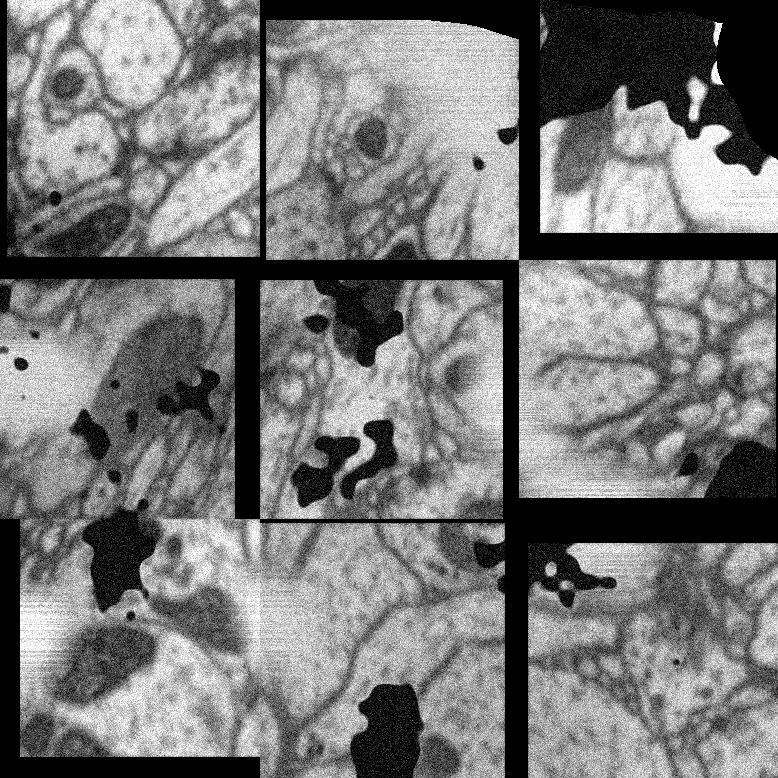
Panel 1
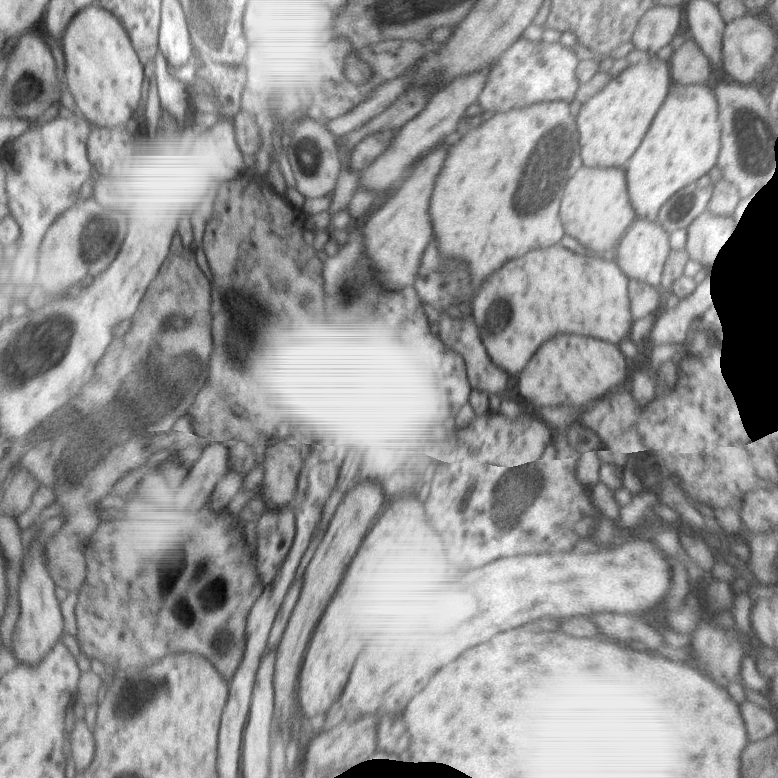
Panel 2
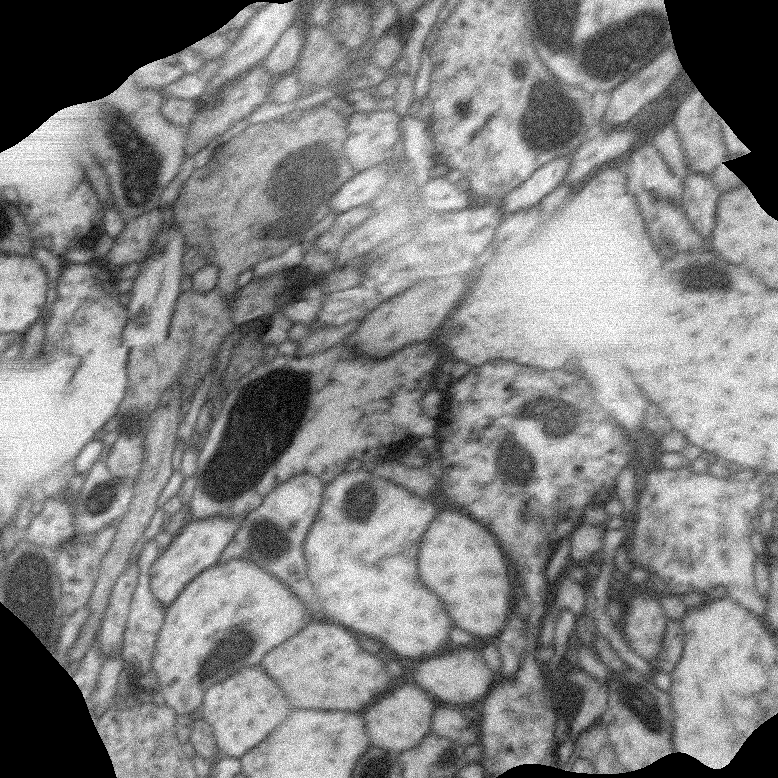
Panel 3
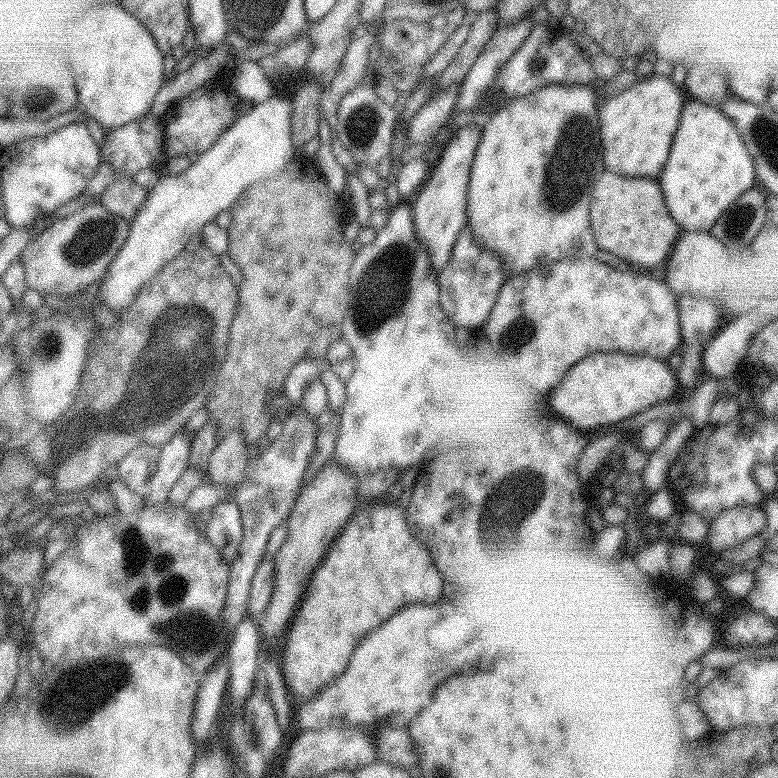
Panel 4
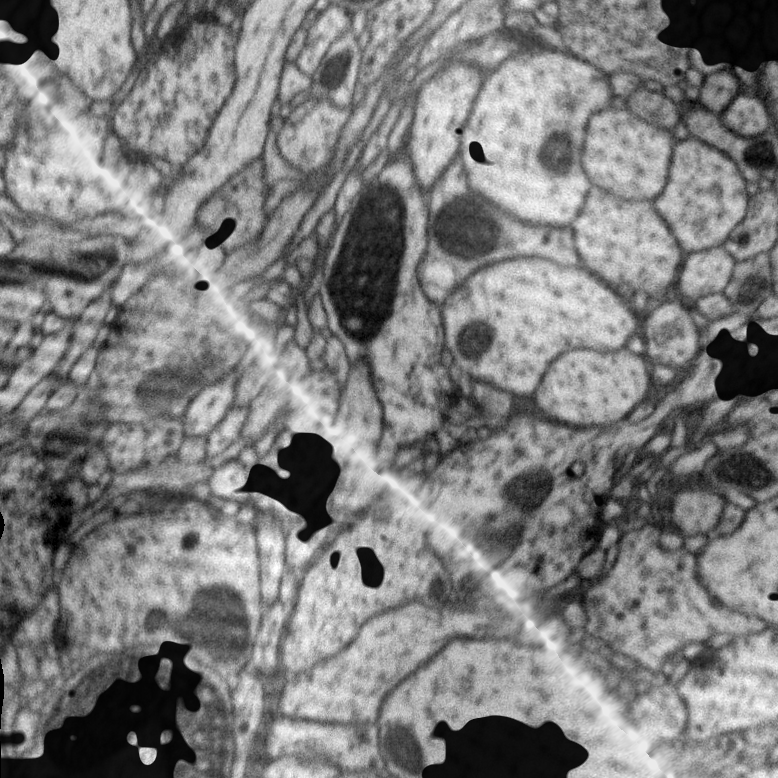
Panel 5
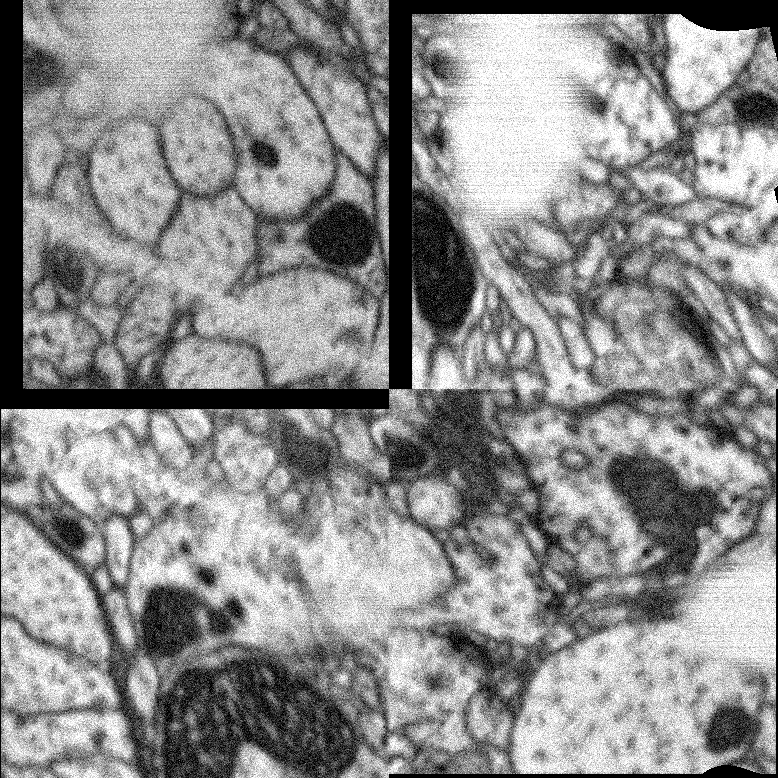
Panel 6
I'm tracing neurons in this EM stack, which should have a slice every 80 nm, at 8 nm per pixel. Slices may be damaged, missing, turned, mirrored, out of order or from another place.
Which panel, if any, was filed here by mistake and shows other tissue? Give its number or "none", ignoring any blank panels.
none

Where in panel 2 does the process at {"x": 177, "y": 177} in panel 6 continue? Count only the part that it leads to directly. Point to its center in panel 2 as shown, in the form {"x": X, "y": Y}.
{"x": 616, "y": 117}

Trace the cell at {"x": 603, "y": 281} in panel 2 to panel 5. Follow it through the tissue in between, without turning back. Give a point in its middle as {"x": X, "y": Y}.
{"x": 501, "y": 330}

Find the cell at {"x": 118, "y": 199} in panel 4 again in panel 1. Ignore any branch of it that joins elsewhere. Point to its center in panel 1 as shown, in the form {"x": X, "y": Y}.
{"x": 148, "y": 187}

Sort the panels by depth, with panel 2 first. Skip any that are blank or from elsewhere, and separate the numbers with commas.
2, 4, 1, 3, 5, 6

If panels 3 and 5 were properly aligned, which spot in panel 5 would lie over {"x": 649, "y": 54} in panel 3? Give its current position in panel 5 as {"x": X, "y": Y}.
{"x": 224, "y": 758}

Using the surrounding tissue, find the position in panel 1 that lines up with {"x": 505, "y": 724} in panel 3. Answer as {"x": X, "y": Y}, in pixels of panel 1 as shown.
{"x": 734, "y": 350}

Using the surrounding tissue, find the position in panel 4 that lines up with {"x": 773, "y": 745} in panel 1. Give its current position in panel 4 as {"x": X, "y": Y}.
{"x": 771, "y": 695}

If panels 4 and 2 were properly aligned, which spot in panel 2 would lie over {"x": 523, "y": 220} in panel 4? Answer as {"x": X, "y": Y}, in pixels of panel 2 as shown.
{"x": 496, "y": 219}

